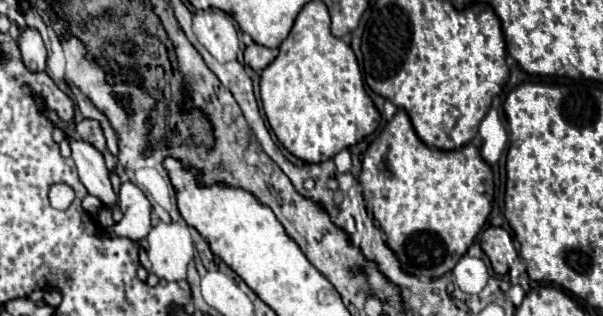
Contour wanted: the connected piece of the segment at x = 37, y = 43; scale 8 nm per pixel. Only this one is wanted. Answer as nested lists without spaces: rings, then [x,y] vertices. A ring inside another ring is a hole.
[[[30,26],[20,28],[18,48],[22,52],[22,62],[26,64],[26,68],[30,68],[32,72],[44,72],[46,70],[48,50],[46,50],[40,34],[34,28],[30,28]]]

